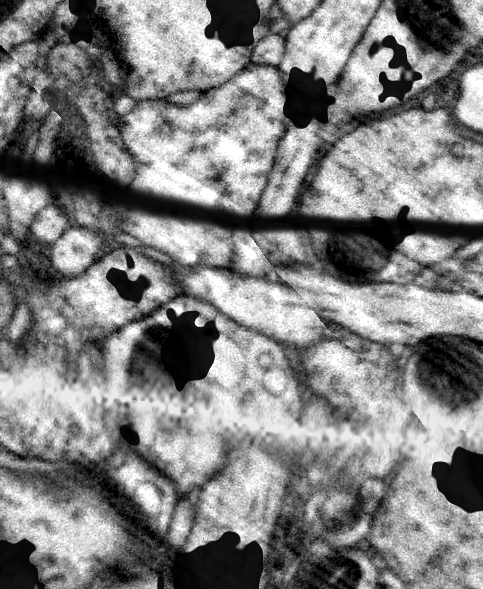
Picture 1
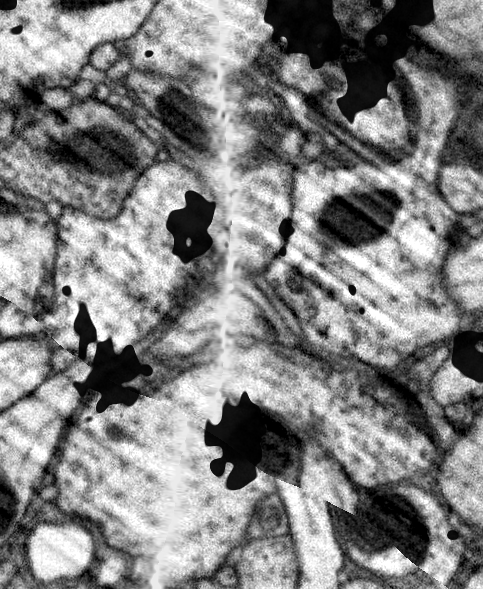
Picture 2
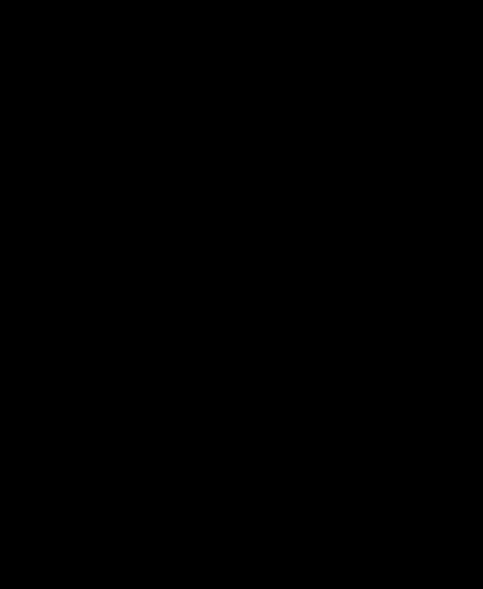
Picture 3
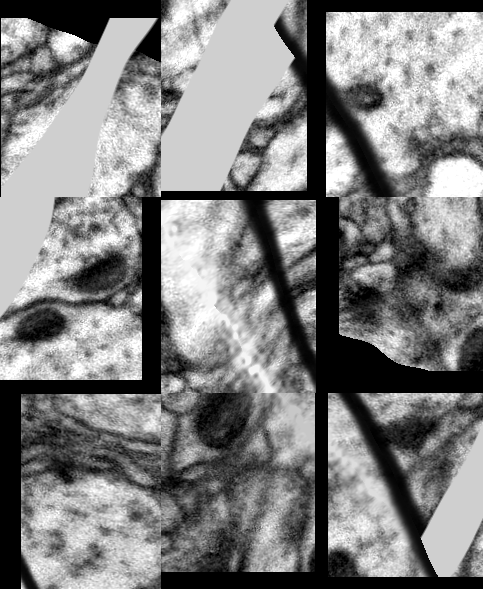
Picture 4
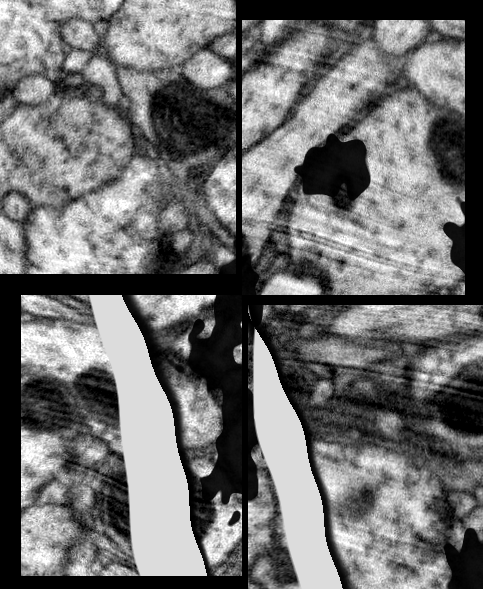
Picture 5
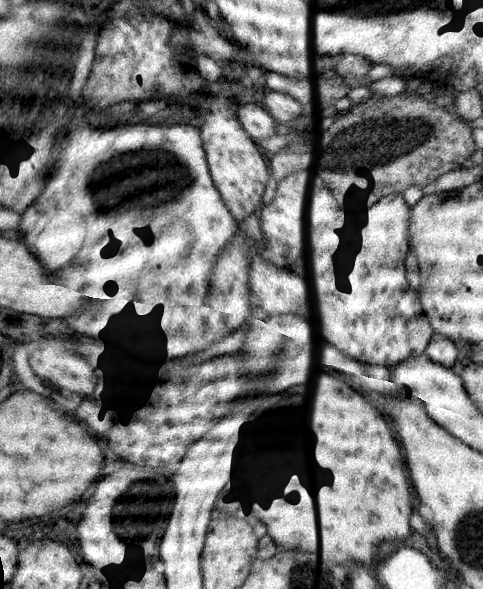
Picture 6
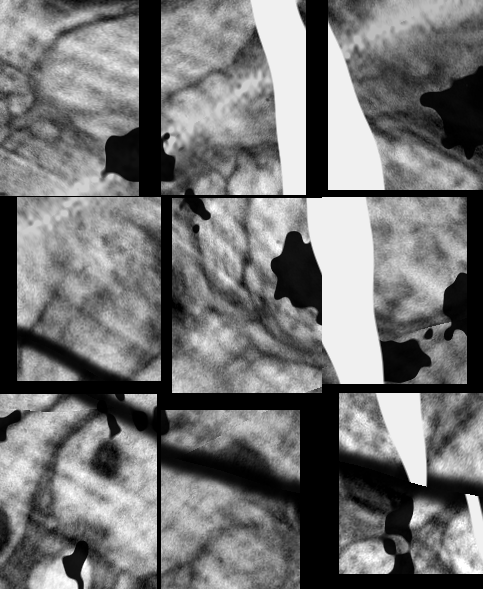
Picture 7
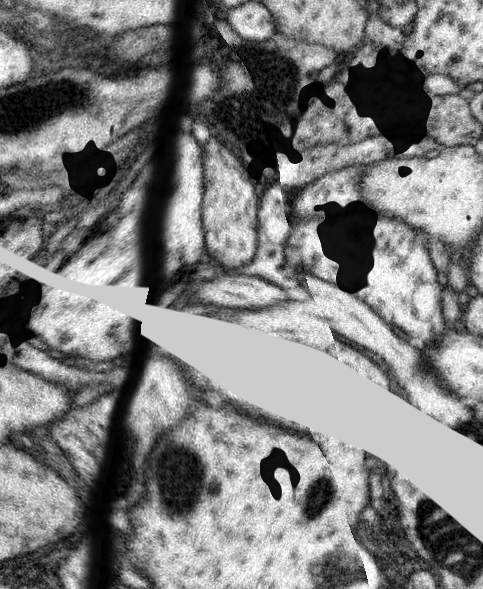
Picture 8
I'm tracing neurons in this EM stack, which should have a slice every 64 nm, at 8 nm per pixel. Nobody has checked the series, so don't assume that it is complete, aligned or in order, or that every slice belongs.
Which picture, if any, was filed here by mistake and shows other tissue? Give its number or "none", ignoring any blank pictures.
none

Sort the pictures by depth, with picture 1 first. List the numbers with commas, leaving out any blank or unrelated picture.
1, 6, 2, 5, 7, 8, 4

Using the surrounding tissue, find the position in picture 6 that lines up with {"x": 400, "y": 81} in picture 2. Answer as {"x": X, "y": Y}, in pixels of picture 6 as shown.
{"x": 99, "y": 31}

